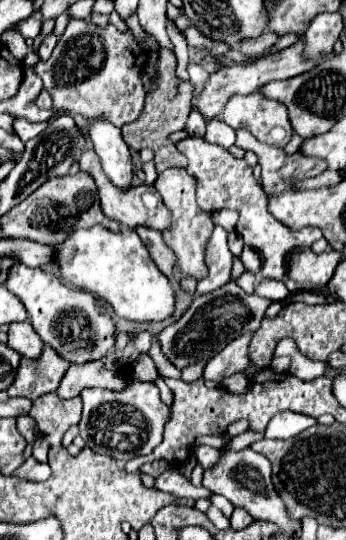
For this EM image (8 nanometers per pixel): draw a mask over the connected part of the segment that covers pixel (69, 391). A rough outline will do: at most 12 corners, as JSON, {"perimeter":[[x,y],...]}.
{"perimeter":[[102,362],[72,364],[56,394],[74,398],[84,388],[122,392],[122,372]]}

